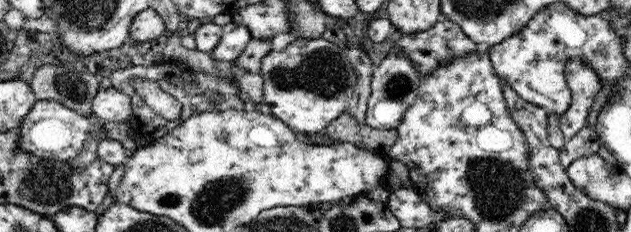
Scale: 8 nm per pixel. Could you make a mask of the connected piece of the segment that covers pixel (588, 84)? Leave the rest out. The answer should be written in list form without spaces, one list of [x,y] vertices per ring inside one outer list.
[[[583,58],[569,61],[565,66],[565,76],[571,90],[572,101],[558,119],[562,133],[570,139],[582,128],[587,127],[585,120],[591,110],[591,104],[603,88],[603,82],[599,81],[598,73],[587,65],[587,61],[583,61]]]

